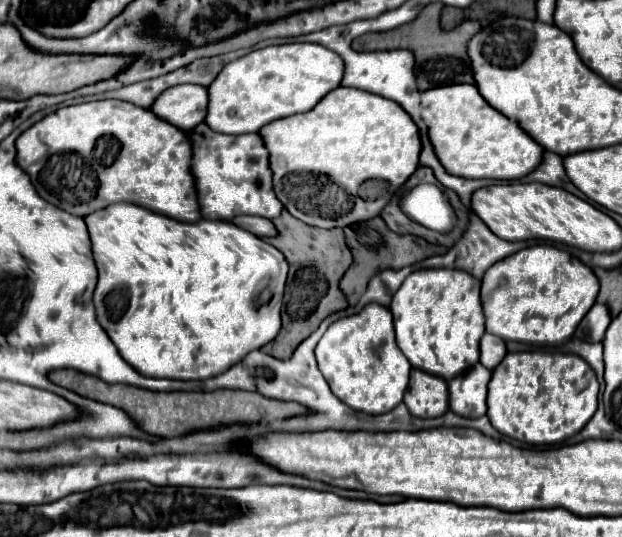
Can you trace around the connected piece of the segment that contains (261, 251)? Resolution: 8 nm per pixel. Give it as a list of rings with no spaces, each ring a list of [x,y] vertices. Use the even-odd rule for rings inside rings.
[[[126,202],[112,204],[84,220],[100,276],[94,292],[98,322],[116,344],[122,358],[140,374],[174,380],[208,380],[226,372],[248,352],[272,342],[280,332],[280,308],[288,262],[272,244],[232,222],[200,220],[186,224]],[[264,290],[272,292],[272,302],[256,306]]]

